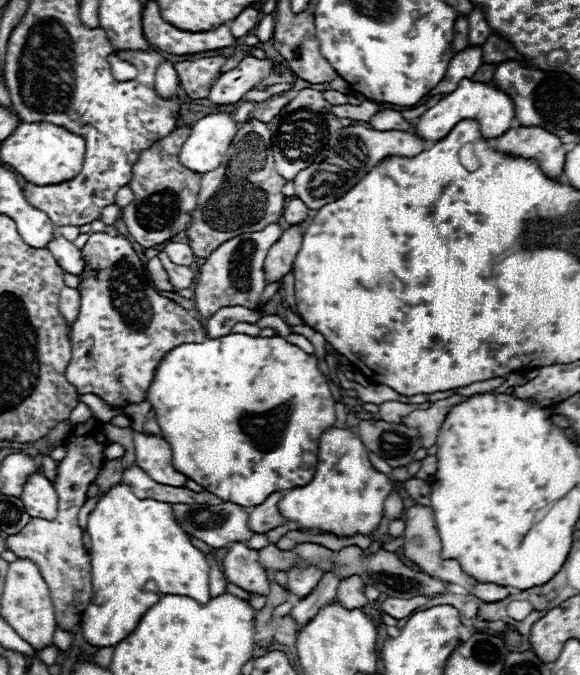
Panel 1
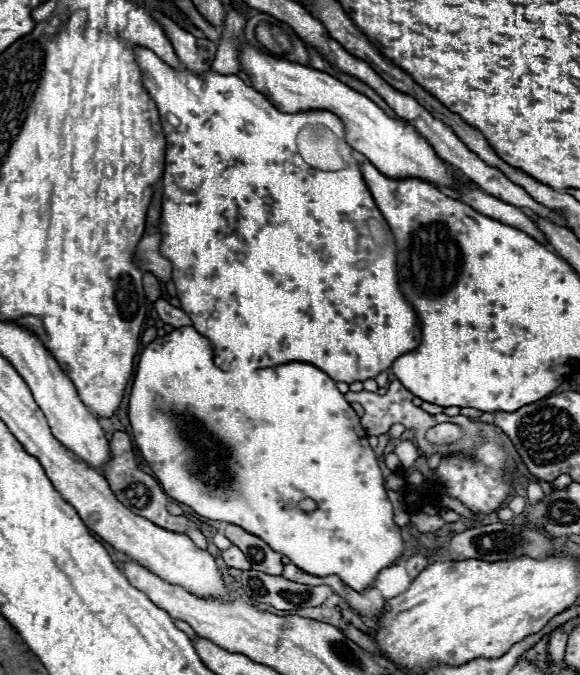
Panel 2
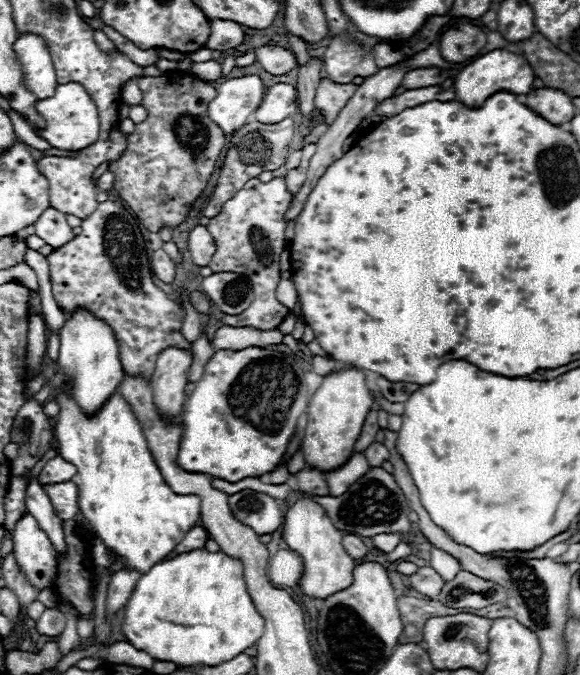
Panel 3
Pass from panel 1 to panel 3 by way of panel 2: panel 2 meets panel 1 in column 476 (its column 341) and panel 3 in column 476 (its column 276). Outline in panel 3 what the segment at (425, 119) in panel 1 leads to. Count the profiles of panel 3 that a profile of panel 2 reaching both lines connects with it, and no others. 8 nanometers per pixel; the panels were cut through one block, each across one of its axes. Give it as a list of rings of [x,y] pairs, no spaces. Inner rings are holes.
[[[492,50],[480,58],[474,58],[468,66],[464,66],[458,72],[454,80],[454,92],[462,104],[470,108],[480,108],[486,98],[490,98],[500,90],[512,92],[512,94],[528,94],[532,92],[532,82],[534,82],[534,72],[522,56],[508,50]]]

